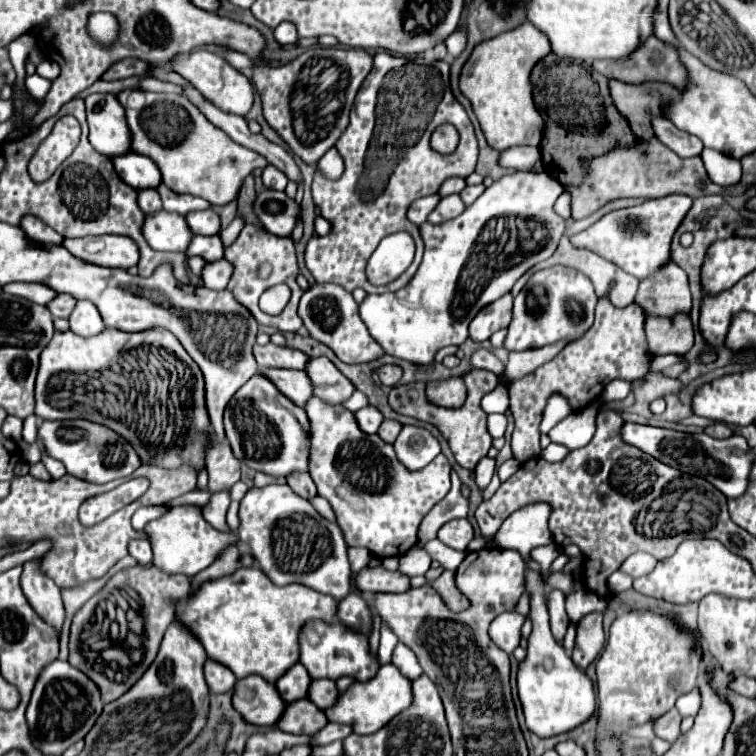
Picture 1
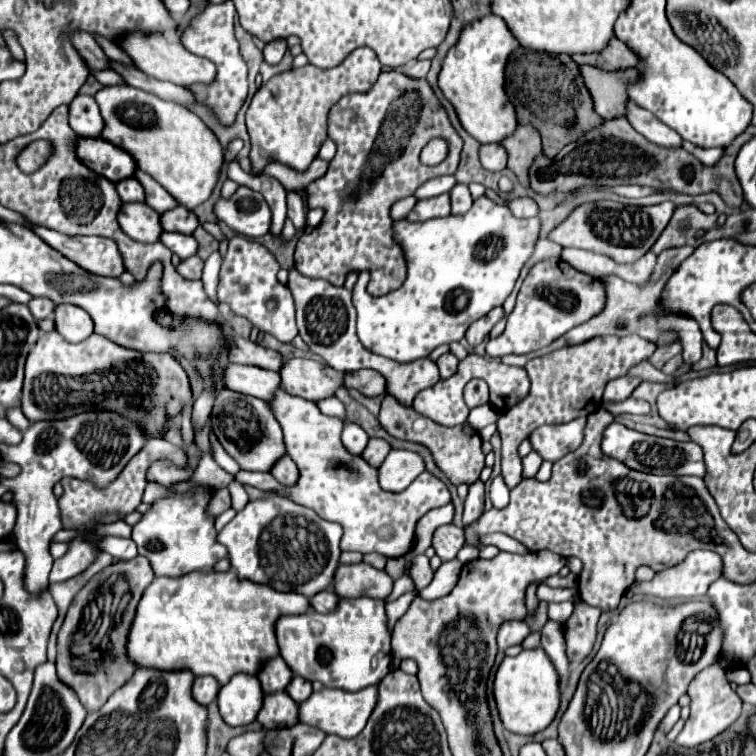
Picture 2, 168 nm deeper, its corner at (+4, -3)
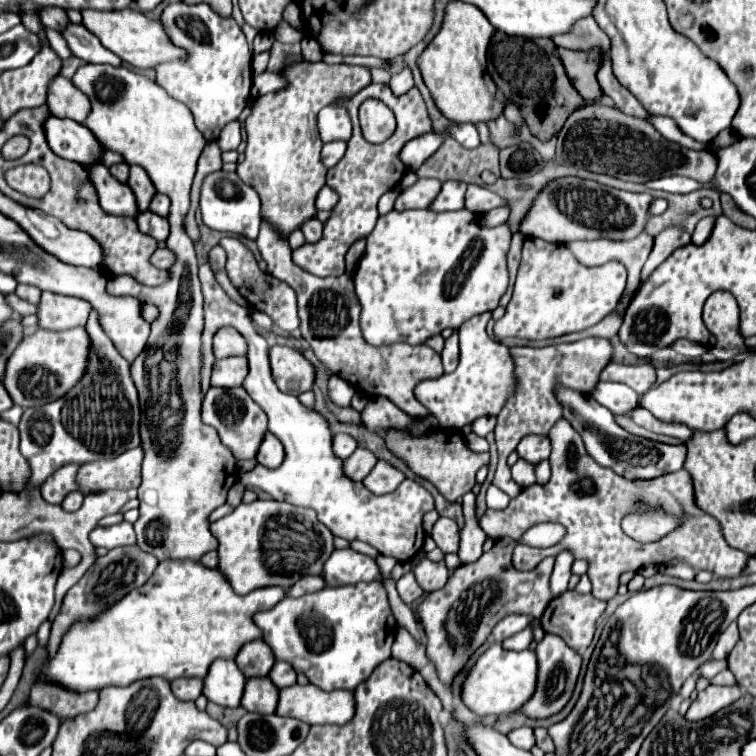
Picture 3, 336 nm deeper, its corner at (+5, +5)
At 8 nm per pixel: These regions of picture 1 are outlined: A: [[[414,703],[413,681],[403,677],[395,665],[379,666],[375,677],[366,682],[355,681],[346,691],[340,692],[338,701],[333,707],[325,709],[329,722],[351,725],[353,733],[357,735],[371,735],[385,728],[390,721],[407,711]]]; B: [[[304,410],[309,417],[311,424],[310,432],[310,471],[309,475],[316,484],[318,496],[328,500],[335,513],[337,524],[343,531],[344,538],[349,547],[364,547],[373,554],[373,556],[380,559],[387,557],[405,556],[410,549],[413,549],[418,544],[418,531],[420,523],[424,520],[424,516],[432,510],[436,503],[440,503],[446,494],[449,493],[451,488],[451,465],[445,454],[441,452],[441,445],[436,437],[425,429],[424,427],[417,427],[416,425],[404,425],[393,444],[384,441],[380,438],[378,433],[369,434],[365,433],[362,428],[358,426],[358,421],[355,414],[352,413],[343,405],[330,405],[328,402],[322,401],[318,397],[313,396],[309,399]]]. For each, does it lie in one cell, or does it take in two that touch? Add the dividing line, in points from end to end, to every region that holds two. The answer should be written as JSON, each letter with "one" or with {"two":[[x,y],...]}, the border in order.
{"A":"one","B":{"two":[[393,444],[392,446],[397,458],[411,469],[421,468],[441,452]]}}

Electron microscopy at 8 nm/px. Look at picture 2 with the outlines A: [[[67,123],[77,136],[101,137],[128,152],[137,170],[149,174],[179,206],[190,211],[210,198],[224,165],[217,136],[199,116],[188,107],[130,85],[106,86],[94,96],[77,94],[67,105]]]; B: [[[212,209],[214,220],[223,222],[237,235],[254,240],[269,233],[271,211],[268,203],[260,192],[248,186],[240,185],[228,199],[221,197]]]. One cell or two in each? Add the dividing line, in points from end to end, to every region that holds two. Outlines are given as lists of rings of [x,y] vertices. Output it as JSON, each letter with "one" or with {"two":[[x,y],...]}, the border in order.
{"A":{"two":[[92,97],[95,99],[102,119],[100,136]]},"B":"one"}

